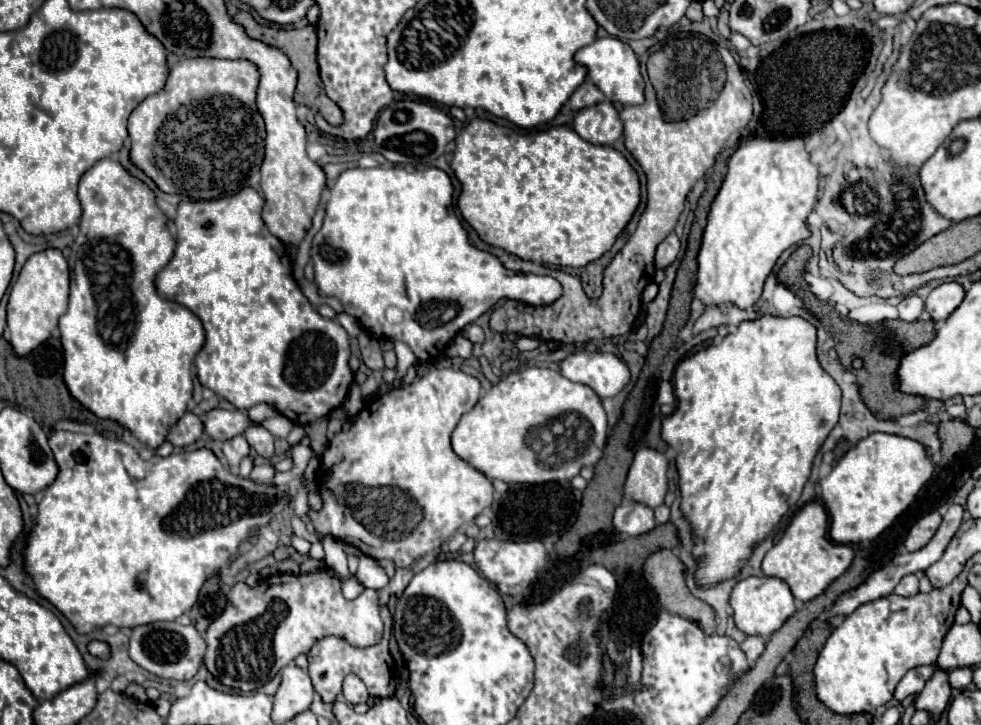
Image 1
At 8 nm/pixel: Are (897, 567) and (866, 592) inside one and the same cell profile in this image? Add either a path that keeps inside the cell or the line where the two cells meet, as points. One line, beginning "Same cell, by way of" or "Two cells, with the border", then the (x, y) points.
Same cell, by way of (880, 577)

